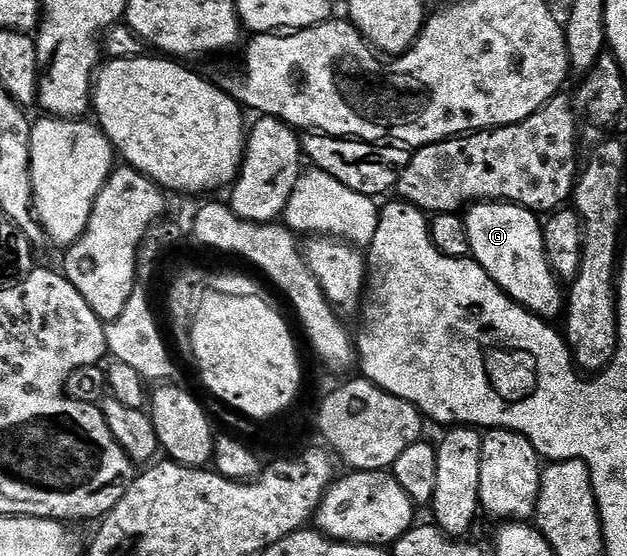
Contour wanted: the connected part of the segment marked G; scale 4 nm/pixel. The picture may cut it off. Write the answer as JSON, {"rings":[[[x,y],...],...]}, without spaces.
{"rings":[[[481,202],[471,205],[467,209],[464,221],[466,222],[466,230],[470,234],[471,259],[480,264],[482,270],[486,270],[486,274],[490,274],[490,278],[509,298],[527,308],[535,316],[549,322],[555,321],[555,316],[559,312],[561,315],[565,311],[566,292],[561,281],[556,279],[548,256],[544,252],[544,229],[541,217],[537,213],[507,202]]]}

